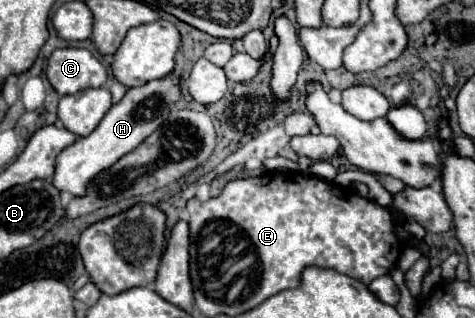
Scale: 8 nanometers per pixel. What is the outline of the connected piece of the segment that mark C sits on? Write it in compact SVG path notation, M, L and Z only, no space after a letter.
M58 48L48 60L46 78L60 96L66 96L84 88L106 86L108 72L102 62L84 48Z

